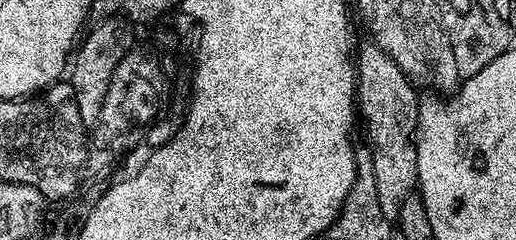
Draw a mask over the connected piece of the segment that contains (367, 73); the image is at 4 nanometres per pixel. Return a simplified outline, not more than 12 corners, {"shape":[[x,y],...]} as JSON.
{"shape":[[378,44],[355,55],[382,217],[418,184],[414,82]]}

